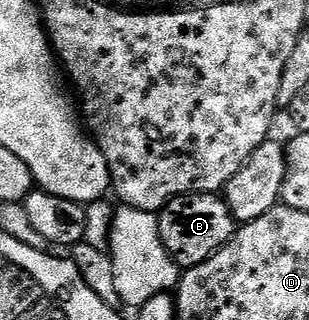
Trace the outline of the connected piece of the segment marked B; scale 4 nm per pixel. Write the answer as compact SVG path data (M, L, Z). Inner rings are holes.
M206 191L192 195L173 197L158 212L159 236L167 252L171 254L171 260L181 269L201 265L213 253L217 253L235 236L237 224L233 213L229 209L226 198L222 194Z

